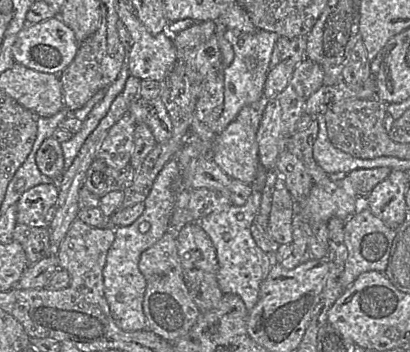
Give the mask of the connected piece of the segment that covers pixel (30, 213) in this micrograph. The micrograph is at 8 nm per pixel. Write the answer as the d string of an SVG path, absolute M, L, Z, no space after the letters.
M39 184L24 192L17 201L17 224L49 227L58 202L58 184Z

